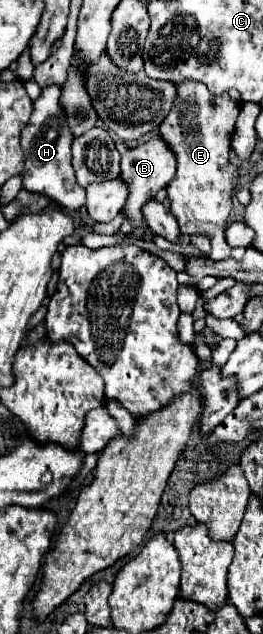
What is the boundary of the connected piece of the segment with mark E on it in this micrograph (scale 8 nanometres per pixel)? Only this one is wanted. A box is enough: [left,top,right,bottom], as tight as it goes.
[160,80,240,260]

